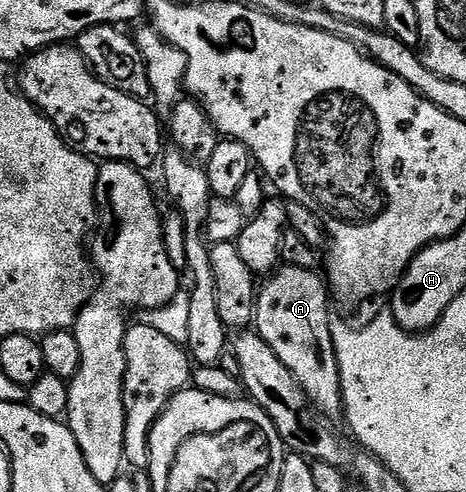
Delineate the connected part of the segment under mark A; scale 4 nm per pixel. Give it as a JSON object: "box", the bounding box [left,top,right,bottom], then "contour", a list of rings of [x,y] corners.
{"box":[255,266,343,417],"contour":[[[281,266],[268,277],[264,285],[260,285],[257,294],[257,315],[255,317],[255,330],[275,350],[279,362],[291,370],[295,382],[309,395],[309,400],[318,412],[326,417],[340,417],[343,412],[341,402],[341,383],[339,382],[339,362],[333,345],[333,324],[329,320],[329,304],[331,293],[326,281],[317,277],[316,271],[308,272],[302,268]]]}

